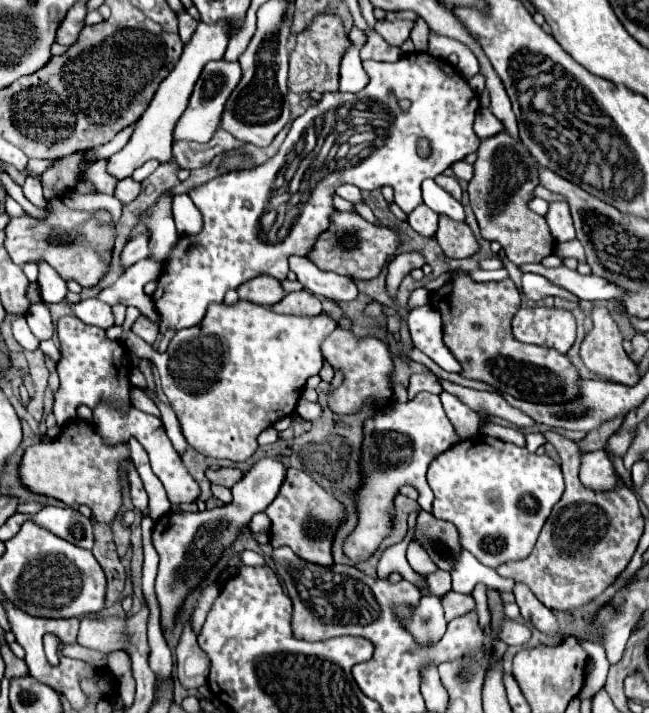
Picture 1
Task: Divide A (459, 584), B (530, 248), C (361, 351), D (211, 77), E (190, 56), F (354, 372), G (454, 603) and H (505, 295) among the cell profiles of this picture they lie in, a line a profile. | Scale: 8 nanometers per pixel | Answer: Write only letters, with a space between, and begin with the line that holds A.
A
B
C F
D
E
G
H

